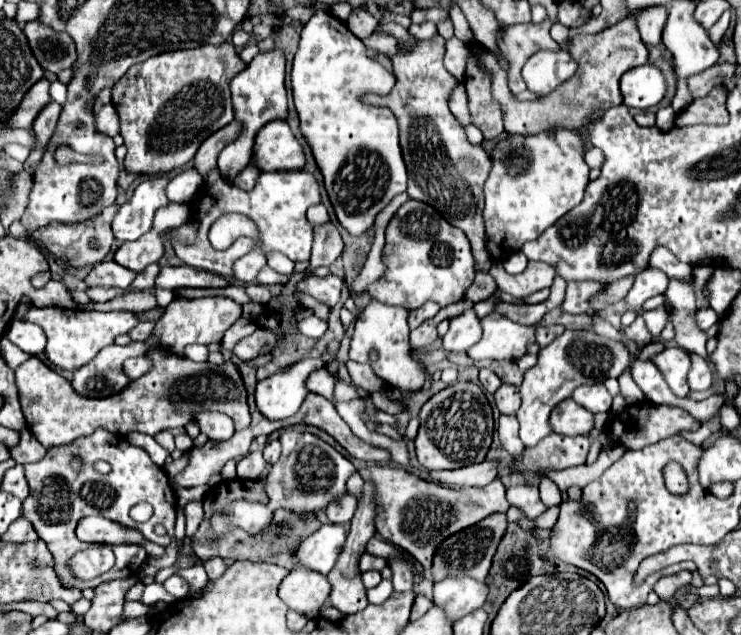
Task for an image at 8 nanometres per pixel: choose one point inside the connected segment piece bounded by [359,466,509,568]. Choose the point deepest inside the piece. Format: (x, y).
(416, 515)

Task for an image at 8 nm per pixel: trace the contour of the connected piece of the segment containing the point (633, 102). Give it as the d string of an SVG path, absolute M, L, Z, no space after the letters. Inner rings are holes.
M651 64L637 66L621 76L621 94L623 104L629 108L651 108L665 96L665 78L661 70L653 68Z

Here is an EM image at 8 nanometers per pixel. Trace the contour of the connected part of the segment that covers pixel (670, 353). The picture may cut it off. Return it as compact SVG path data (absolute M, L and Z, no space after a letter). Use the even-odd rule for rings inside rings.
M665 348L657 358L651 358L651 362L665 374L665 382L669 382L669 388L679 398L685 398L689 392L687 372L691 366L689 354L681 348Z

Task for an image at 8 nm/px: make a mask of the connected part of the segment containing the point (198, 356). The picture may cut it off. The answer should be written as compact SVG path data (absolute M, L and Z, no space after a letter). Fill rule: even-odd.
M195 344L195 346L187 346L185 348L185 356L191 358L191 360L195 360L195 362L207 362L207 354L209 354L207 346Z

